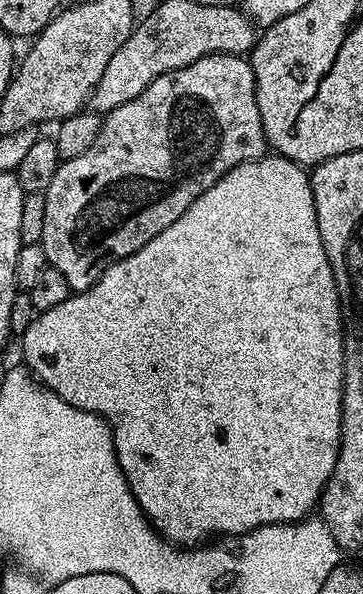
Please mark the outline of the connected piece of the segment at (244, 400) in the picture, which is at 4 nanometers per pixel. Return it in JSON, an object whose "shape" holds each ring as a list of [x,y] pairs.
{"shape":[[[266,156],[256,158],[254,162],[244,162],[231,172],[227,172],[171,228],[163,228],[159,236],[147,240],[139,252],[127,256],[118,262],[112,262],[103,272],[103,276],[91,288],[78,290],[70,293],[63,304],[55,304],[55,308],[47,308],[40,311],[34,318],[31,328],[27,328],[25,334],[20,335],[21,350],[25,353],[24,365],[42,382],[49,390],[53,390],[62,398],[67,400],[67,404],[75,404],[75,408],[86,410],[92,414],[97,414],[113,430],[113,443],[119,464],[123,468],[123,476],[127,476],[127,484],[139,504],[139,508],[148,516],[154,530],[163,538],[168,538],[170,542],[182,548],[197,548],[202,544],[208,543],[214,536],[236,536],[245,534],[248,530],[257,529],[259,524],[271,522],[300,522],[302,518],[312,515],[318,509],[321,501],[321,492],[325,489],[327,480],[337,463],[339,448],[341,447],[341,413],[343,412],[343,384],[345,383],[345,332],[341,324],[341,301],[339,292],[335,284],[335,276],[331,264],[327,260],[327,252],[323,248],[323,240],[319,236],[319,224],[317,223],[317,209],[313,199],[313,184],[306,167],[298,166],[289,158],[280,156]]]}

